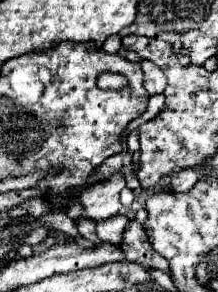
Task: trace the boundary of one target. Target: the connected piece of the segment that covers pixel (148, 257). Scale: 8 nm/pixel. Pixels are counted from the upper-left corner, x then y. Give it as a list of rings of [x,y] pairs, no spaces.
[[[135,220],[129,222],[121,240],[121,248],[125,248],[127,262],[137,262],[137,264],[143,264],[145,268],[157,268],[157,270],[163,270],[165,274],[171,272],[167,260],[153,250],[143,226],[137,224]]]

